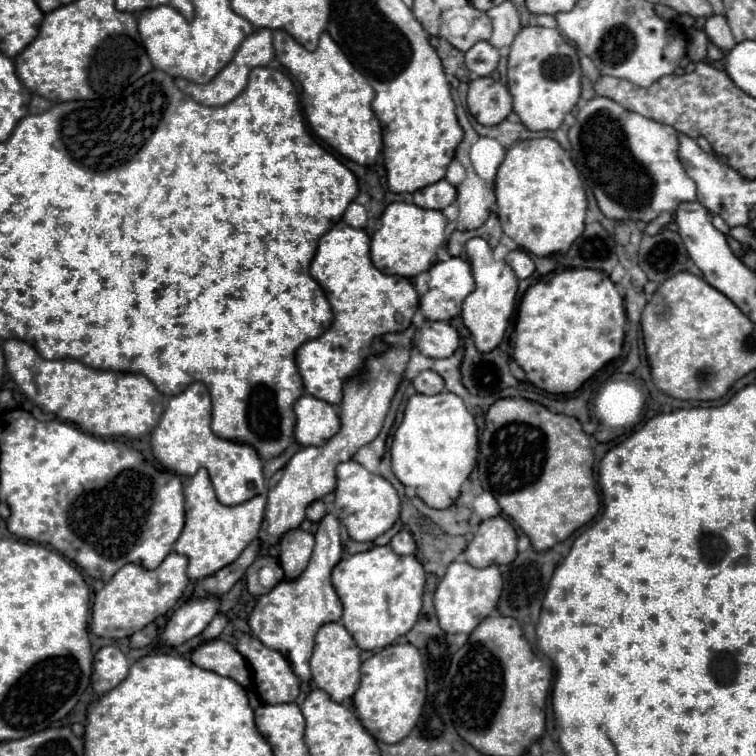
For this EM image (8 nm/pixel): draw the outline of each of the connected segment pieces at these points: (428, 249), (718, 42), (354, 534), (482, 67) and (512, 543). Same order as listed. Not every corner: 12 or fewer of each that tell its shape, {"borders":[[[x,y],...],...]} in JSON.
{"borders":[[[392,202],[372,236],[384,274],[414,278],[446,240],[440,210]],[[724,16],[708,18],[704,32],[722,52],[736,44]],[[354,460],[336,468],[334,512],[352,540],[394,526],[400,498]],[[488,42],[466,52],[466,68],[476,76],[490,76],[500,54]],[[502,516],[482,520],[466,546],[476,568],[510,564],[516,532]]]}

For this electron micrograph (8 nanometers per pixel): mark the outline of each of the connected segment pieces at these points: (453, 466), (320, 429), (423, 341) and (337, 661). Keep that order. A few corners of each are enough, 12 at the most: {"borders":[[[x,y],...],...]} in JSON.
{"borders":[[[452,392],[414,394],[392,472],[430,508],[460,496],[478,428]],[[310,394],[296,404],[294,438],[322,446],[340,430],[338,410]],[[426,320],[418,350],[448,358],[458,348],[458,332],[448,322]],[[342,624],[316,634],[314,686],[334,702],[360,684],[360,648]]]}

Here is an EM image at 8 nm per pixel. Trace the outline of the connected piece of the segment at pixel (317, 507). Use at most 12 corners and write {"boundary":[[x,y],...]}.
{"boundary":[[322,500],[312,502],[306,508],[306,518],[318,522],[326,514]]}

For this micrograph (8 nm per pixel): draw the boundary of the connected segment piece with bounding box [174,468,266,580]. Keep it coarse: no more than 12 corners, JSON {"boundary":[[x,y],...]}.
{"boundary":[[206,468],[184,486],[174,552],[202,580],[258,536],[266,496],[218,502]]}

